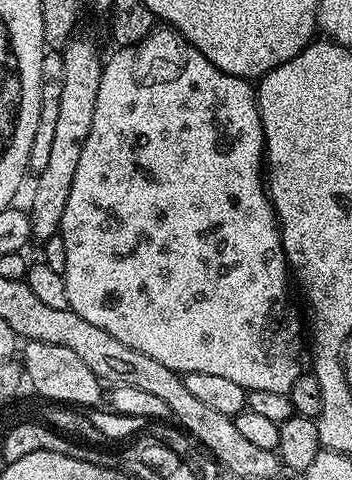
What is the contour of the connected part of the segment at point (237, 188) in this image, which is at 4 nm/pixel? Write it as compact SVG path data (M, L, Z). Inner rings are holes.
M169 26L155 27L154 31L149 36L145 36L139 44L114 50L110 60L108 56L108 59L103 63L100 90L96 93L96 111L94 111L92 117L92 131L88 133L88 142L84 142L84 151L80 154L79 164L76 165L76 178L72 178L72 190L68 194L68 206L64 206L60 235L64 242L64 254L66 255L64 275L68 286L69 308L76 314L80 314L80 318L92 322L92 326L100 326L100 330L108 330L108 334L112 334L112 338L124 342L124 346L132 346L136 350L140 350L140 354L148 354L148 358L161 362L164 366L168 366L168 370L179 374L199 372L200 374L217 374L219 378L228 378L231 382L236 382L236 386L245 388L247 393L256 390L276 390L288 394L292 390L292 382L296 382L296 378L302 376L304 371L304 365L302 365L304 324L298 321L298 312L294 309L293 302L290 301L292 280L288 275L288 265L282 245L282 230L278 227L278 217L274 215L274 208L270 205L270 193L266 191L264 183L264 141L262 138L262 123L258 113L258 97L251 81L242 80L239 76L232 74L224 74L216 66L212 66L212 62L208 62L208 58L204 58L204 54L200 54L200 50L196 50L196 46L189 44L173 28Z

